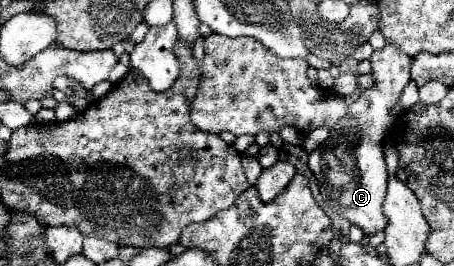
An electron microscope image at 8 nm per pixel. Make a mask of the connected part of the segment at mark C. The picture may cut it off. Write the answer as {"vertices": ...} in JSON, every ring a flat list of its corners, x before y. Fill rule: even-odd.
{"vertices":[[387,45,375,51,371,57,371,67,377,87,365,91,355,103,351,103,345,119,341,119,331,129,325,143,309,155,307,165,317,179,323,207,345,217,351,225,363,229,365,235,379,233,387,227,387,217,383,213,383,199,387,191,383,135,395,121,391,107,399,101,403,87,411,79,409,65,411,57,397,45]]}

